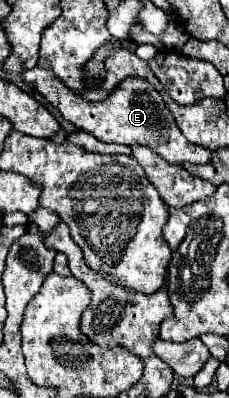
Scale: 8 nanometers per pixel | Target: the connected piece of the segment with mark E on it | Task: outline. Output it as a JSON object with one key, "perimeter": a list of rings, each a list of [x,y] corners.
{"perimeter":[[[37,66],[33,70],[23,72],[23,82],[43,94],[49,104],[53,104],[59,114],[71,122],[75,128],[93,134],[99,142],[115,142],[115,144],[143,144],[149,146],[153,152],[157,152],[161,158],[173,164],[193,162],[193,164],[205,164],[209,162],[211,154],[209,150],[201,150],[201,146],[193,146],[177,128],[173,114],[169,114],[169,108],[163,102],[163,96],[141,76],[129,76],[119,86],[115,86],[113,94],[109,94],[101,102],[89,102],[81,98],[79,94],[73,94],[71,88],[67,88],[51,68]]]}

